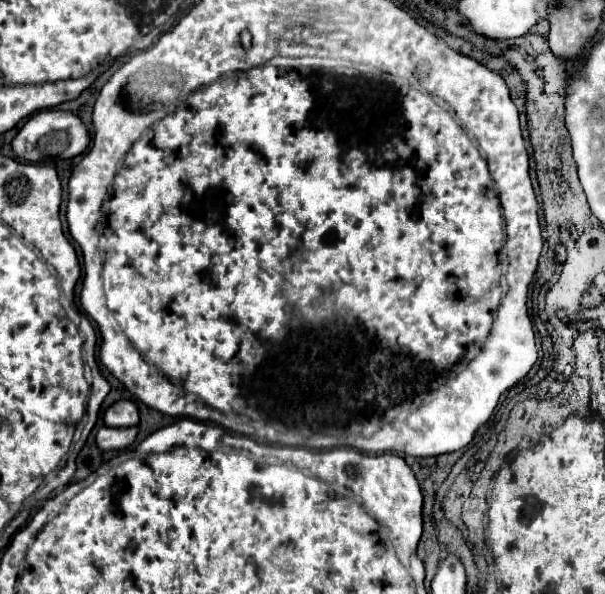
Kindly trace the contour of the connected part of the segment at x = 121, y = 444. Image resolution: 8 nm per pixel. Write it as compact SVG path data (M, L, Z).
M101 426L95 436L95 444L99 450L125 450L135 442L137 428L109 428Z

